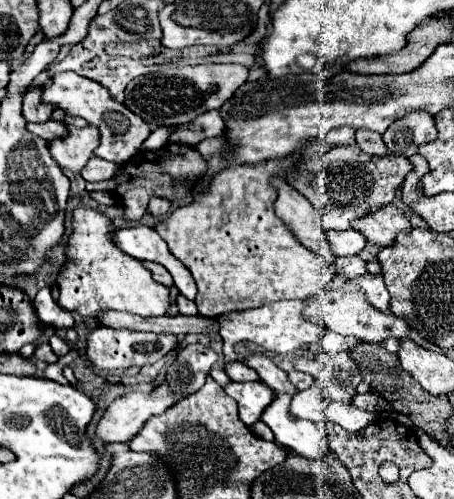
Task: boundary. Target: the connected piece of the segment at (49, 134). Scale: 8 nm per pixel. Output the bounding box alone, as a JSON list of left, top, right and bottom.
[28,119,68,143]

